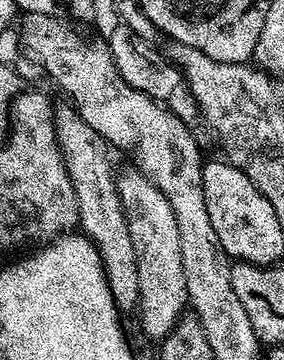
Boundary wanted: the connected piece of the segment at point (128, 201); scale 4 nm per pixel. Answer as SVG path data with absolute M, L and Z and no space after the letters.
M138 167L130 168L118 174L115 186L123 210L127 212L127 226L129 235L133 235L133 247L137 247L137 318L145 336L162 339L170 335L189 305L185 267L181 265L181 235L177 235L177 218L173 216L173 207L169 207L169 199L157 191L155 184L144 177Z

